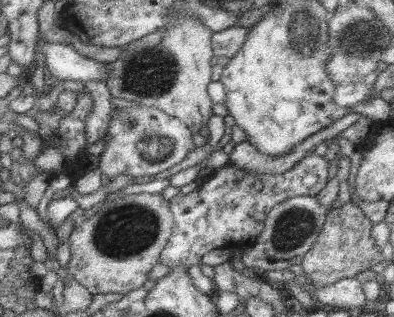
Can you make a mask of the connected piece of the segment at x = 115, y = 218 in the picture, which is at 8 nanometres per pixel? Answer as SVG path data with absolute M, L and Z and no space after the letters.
M142 192L118 197L105 204L89 219L77 223L71 233L69 243L71 259L68 261L69 273L92 295L125 294L142 288L151 278L153 267L159 263L164 246L168 243L174 227L174 218L169 201L161 193Z

